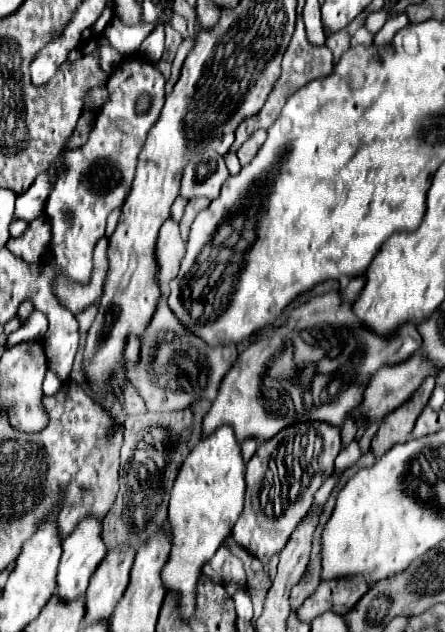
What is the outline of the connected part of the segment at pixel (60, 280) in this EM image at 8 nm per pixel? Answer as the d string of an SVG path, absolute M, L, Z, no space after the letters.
M101 239L97 243L97 255L101 255L101 267L93 267L93 277L89 285L77 285L67 277L57 277L55 279L55 293L57 297L75 313L79 315L83 309L95 303L95 299L103 291L103 281L105 281L105 271L107 271L107 239Z

